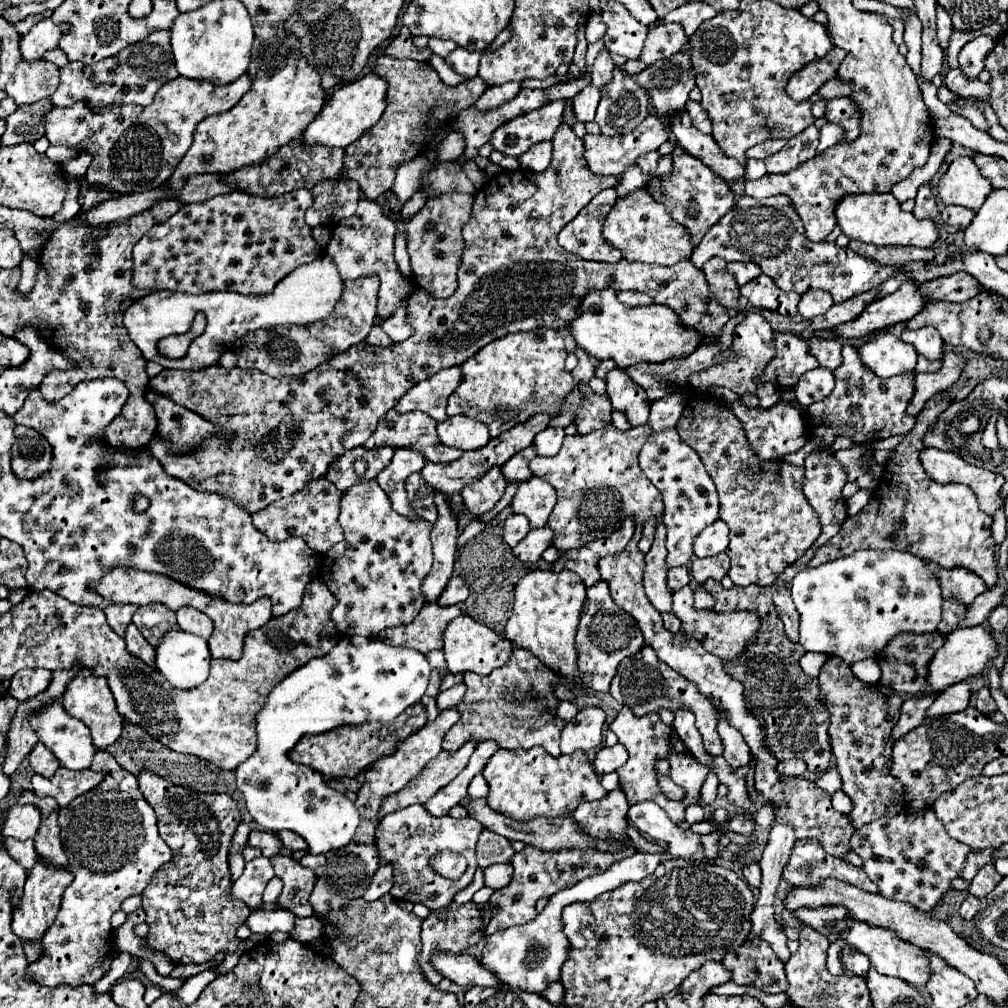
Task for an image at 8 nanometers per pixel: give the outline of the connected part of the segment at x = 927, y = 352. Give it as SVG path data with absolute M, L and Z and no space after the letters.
M924 326L924 328L916 330L916 332L904 330L900 338L904 342L912 344L916 348L916 352L924 354L928 360L940 360L942 354L944 354L944 350L942 350L944 342L940 340L940 334L932 326Z

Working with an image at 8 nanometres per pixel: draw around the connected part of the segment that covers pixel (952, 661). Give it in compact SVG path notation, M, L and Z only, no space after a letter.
M980 624L980 626L972 626L972 628L958 628L946 638L944 646L932 658L930 668L928 668L928 682L932 688L944 690L952 684L958 684L958 682L970 680L978 674L984 674L996 656L998 656L998 640L992 636L992 632L986 626Z

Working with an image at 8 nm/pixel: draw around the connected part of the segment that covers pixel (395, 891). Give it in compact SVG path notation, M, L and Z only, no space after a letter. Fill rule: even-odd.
M414 804L410 808L402 808L402 810L396 810L388 816L384 816L376 828L376 848L378 848L380 864L382 866L390 864L394 870L394 886L392 886L390 894L396 900L424 904L428 910L446 908L452 902L454 894L472 882L472 876L478 868L474 848L476 848L476 840L482 830L484 828L480 824L476 824L474 818L464 818L464 820L456 820L452 816L436 818L420 804ZM440 850L458 852L468 860L468 868L462 878L446 880L446 878L432 872L428 862ZM432 892L436 892L438 898L430 898Z

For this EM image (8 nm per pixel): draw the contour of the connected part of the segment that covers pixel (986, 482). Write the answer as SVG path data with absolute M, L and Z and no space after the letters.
M926 448L920 454L920 460L932 480L936 480L940 484L956 482L956 484L964 484L964 486L972 488L978 496L980 510L984 510L986 514L992 516L1004 504L1004 500L1000 496L1000 490L1004 484L1002 474L986 472L978 466L966 464L960 456L956 456L952 452L942 452L936 448Z

